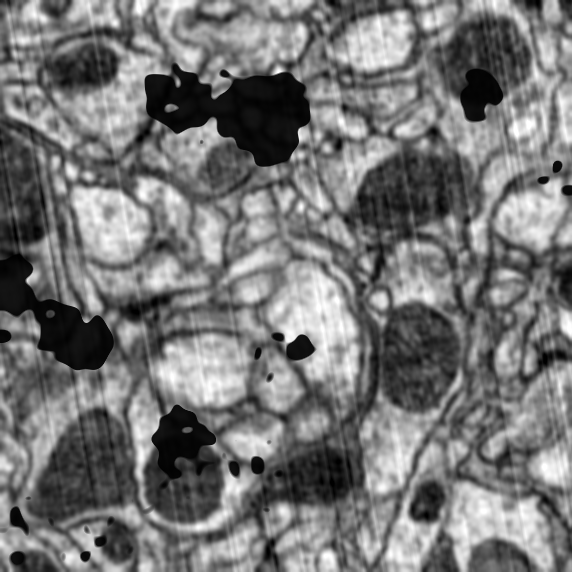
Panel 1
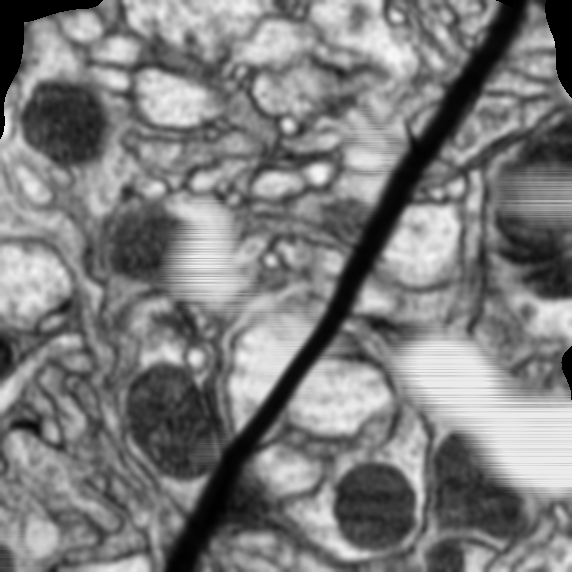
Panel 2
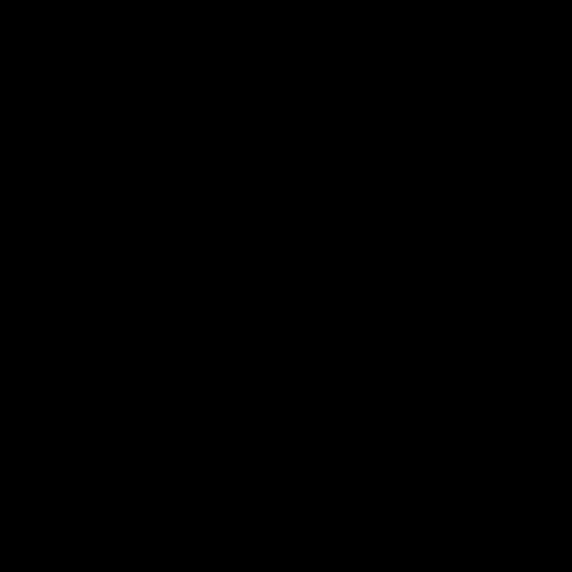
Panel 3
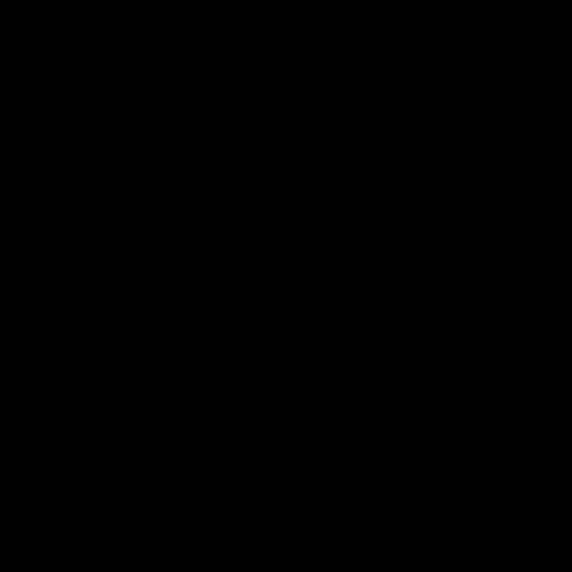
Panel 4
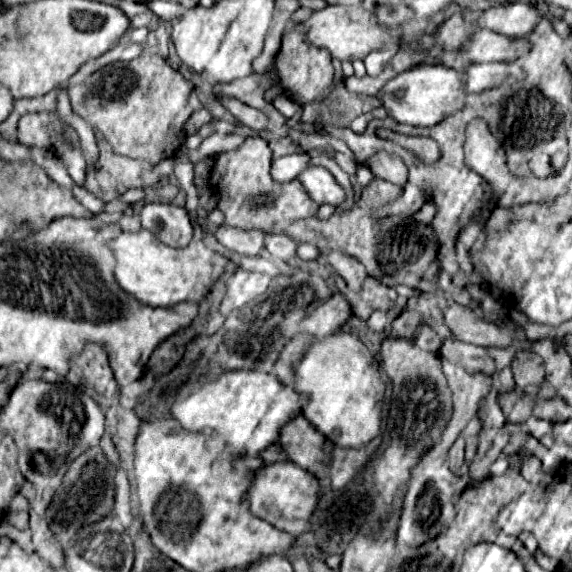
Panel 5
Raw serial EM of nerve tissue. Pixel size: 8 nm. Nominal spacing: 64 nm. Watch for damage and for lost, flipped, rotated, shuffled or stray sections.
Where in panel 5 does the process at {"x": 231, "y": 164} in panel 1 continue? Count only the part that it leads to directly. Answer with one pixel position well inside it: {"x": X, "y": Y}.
{"x": 242, "y": 182}

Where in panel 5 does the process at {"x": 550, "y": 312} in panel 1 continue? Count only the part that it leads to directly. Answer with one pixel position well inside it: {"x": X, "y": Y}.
{"x": 517, "y": 407}

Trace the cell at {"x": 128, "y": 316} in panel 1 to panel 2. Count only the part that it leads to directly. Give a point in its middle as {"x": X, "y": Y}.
{"x": 358, "y": 518}

